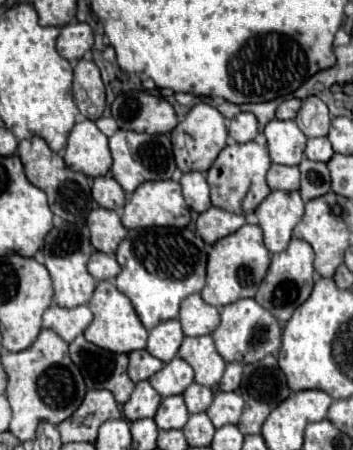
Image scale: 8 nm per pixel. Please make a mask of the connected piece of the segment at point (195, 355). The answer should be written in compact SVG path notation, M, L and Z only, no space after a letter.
M211 335L185 337L177 355L193 367L195 381L199 385L213 387L215 383L219 383L219 379L225 371L225 361L217 353Z

